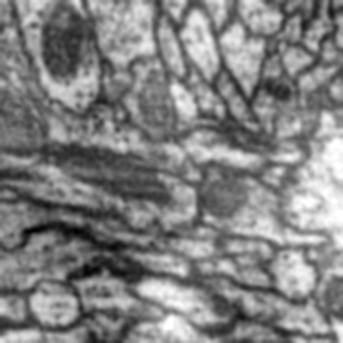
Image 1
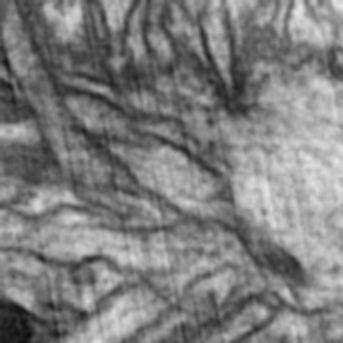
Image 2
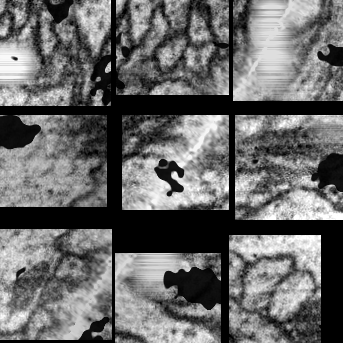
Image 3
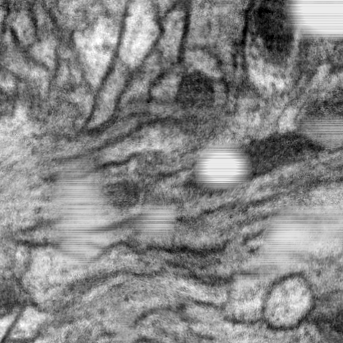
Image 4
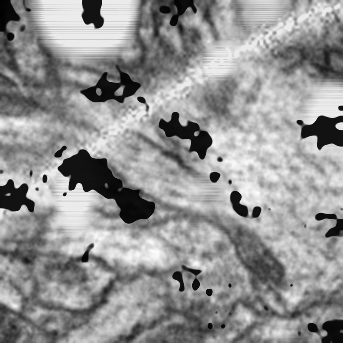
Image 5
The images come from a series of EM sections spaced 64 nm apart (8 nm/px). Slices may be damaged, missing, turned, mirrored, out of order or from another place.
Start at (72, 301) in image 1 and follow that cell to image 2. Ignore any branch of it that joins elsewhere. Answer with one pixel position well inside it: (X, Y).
(16, 289)

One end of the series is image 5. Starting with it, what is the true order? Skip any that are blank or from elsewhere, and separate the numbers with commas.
5, 2, 3, 4, 1

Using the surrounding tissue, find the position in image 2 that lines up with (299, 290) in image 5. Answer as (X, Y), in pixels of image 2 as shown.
(318, 286)

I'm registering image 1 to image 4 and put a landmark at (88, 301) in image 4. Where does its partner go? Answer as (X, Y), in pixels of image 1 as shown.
(247, 308)

